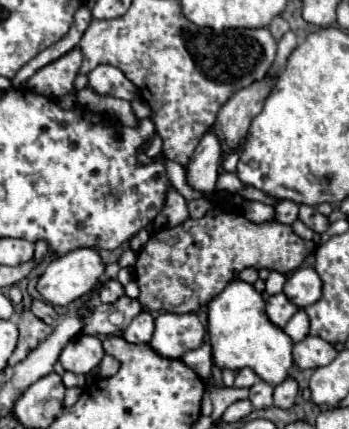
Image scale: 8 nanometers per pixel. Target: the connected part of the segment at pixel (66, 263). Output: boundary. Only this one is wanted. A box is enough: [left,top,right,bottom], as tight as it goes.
[36,247,104,305]

